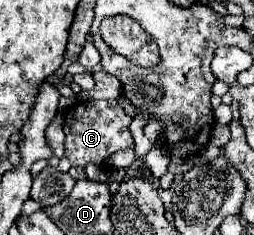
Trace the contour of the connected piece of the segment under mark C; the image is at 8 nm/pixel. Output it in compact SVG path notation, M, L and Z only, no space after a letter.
M79 101L65 113L63 133L65 133L65 157L75 167L85 167L89 163L109 167L109 157L117 151L133 149L134 140L128 127L132 118L126 115L117 101Z

